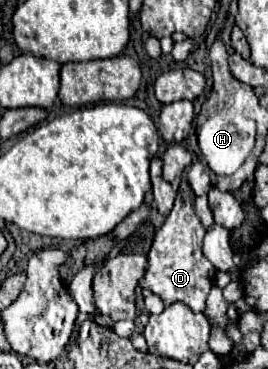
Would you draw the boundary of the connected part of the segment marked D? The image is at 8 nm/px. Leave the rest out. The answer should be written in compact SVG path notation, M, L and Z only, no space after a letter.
M181 179L179 189L177 189L175 207L169 213L169 217L165 219L163 227L155 233L151 251L147 255L147 259L149 259L147 273L140 281L140 285L143 288L151 289L155 295L159 295L165 305L183 301L195 313L199 313L199 311L205 311L207 293L215 279L215 267L201 253L201 239L205 235L205 227L201 225L199 217L195 215L191 195L193 195L193 191L191 191L189 183L185 179Z

